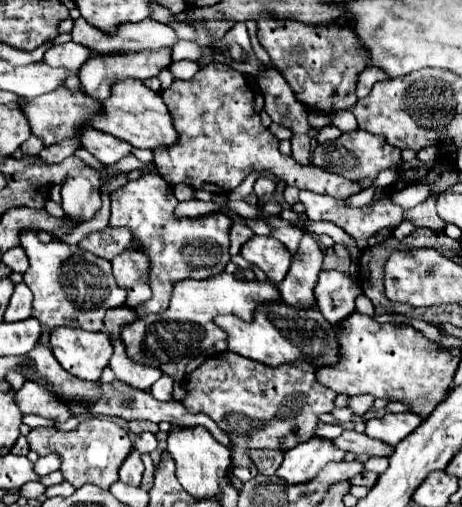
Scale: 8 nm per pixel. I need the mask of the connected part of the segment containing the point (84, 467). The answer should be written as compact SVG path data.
M87 417L73 431L57 431L53 427L35 427L27 435L29 447L41 457L57 451L63 457L61 473L73 487L83 487L93 483L101 489L109 489L117 481L117 471L123 465L125 457L133 451L133 443L125 429L103 417Z

